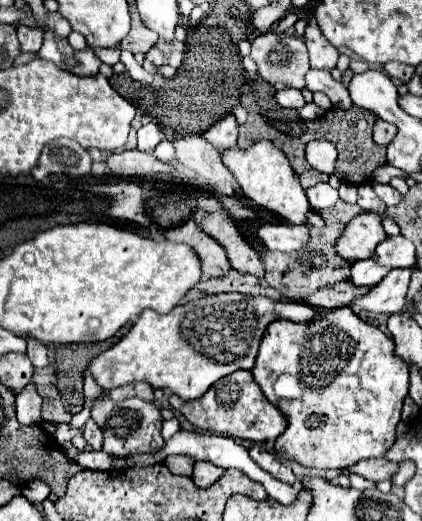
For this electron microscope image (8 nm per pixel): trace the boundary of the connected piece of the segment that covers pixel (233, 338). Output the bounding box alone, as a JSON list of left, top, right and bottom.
[88,292,318,400]

